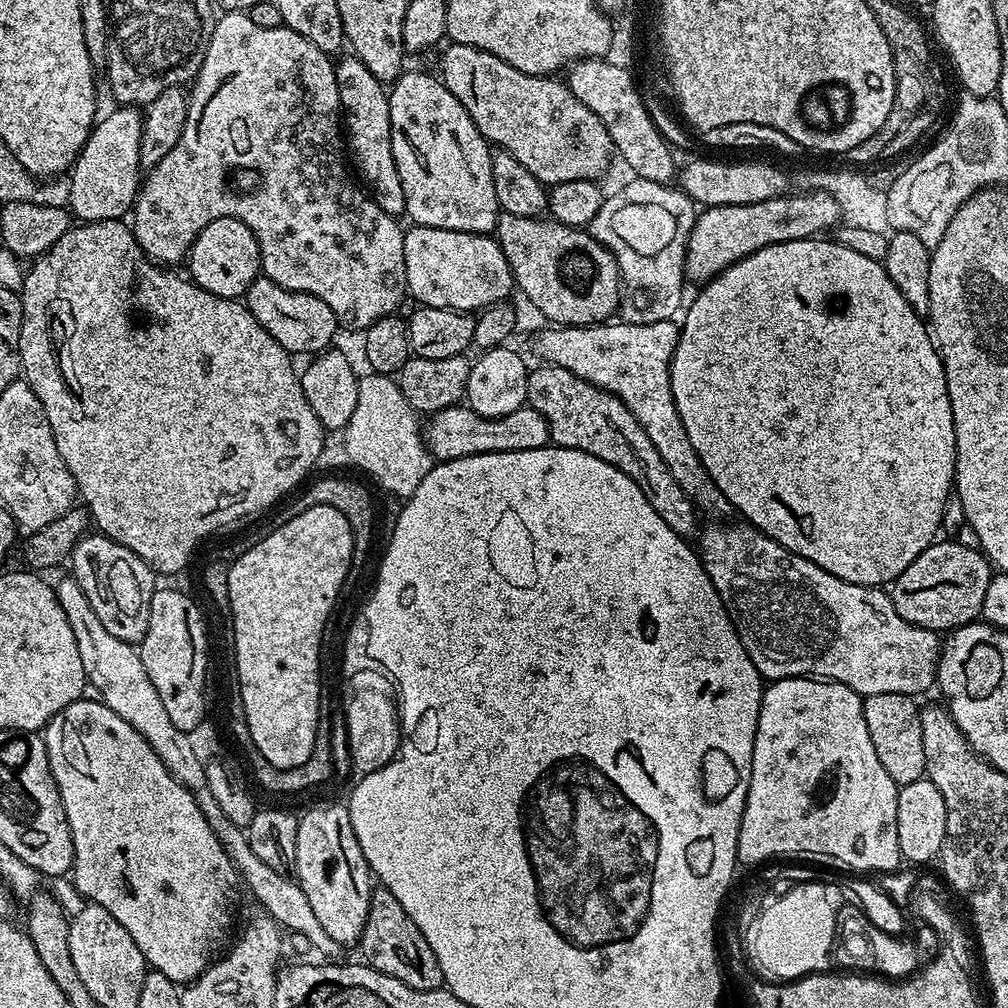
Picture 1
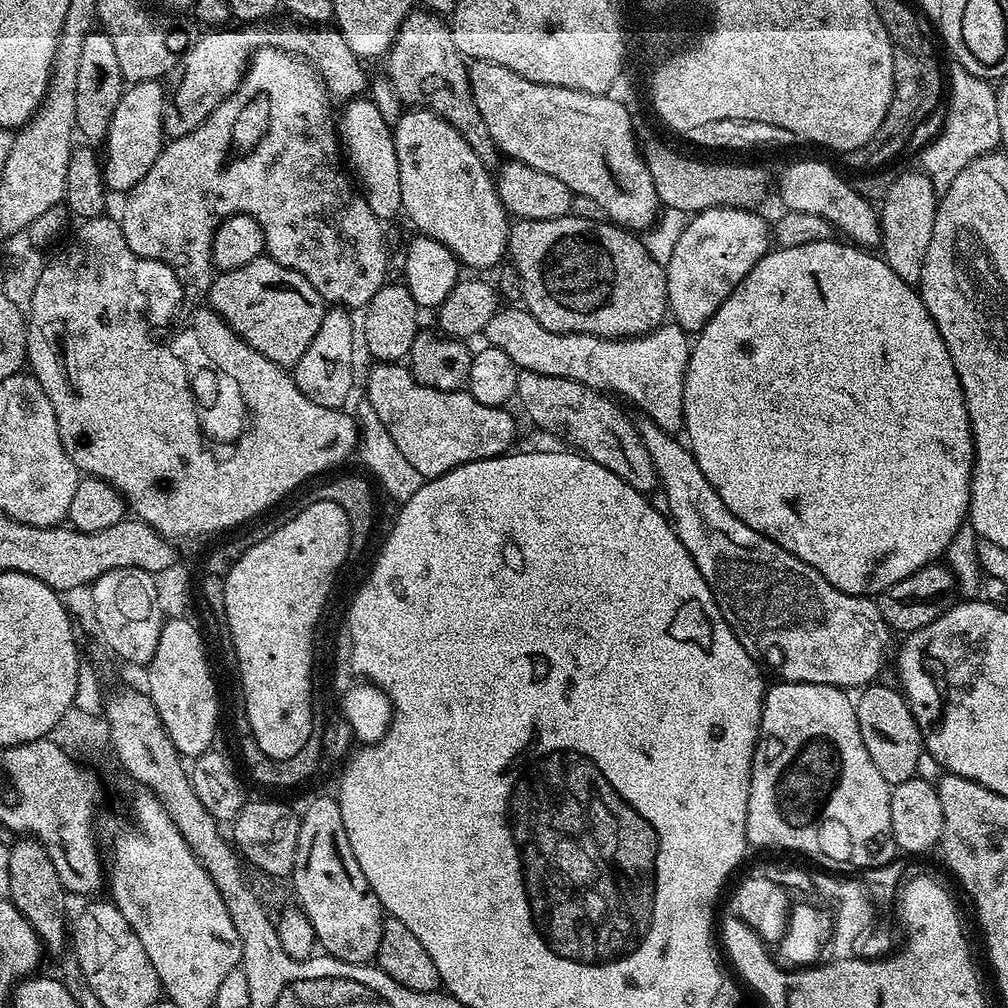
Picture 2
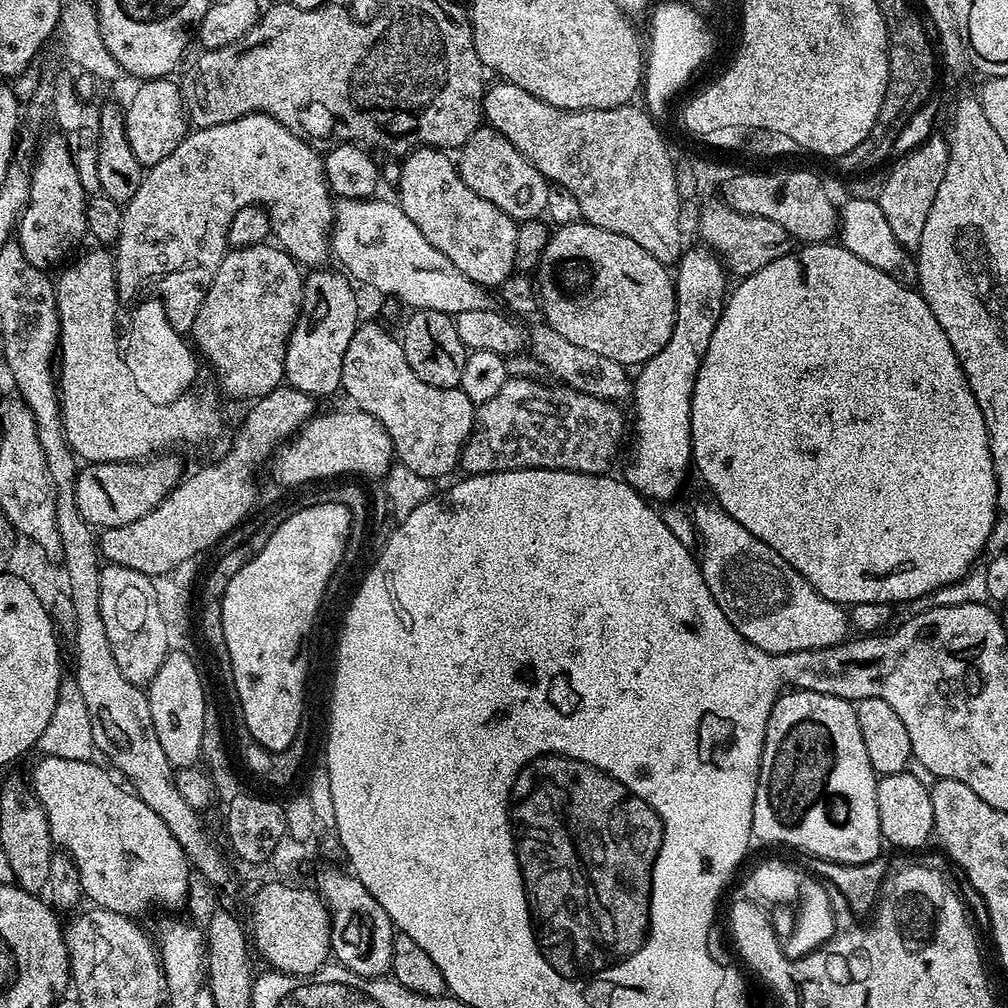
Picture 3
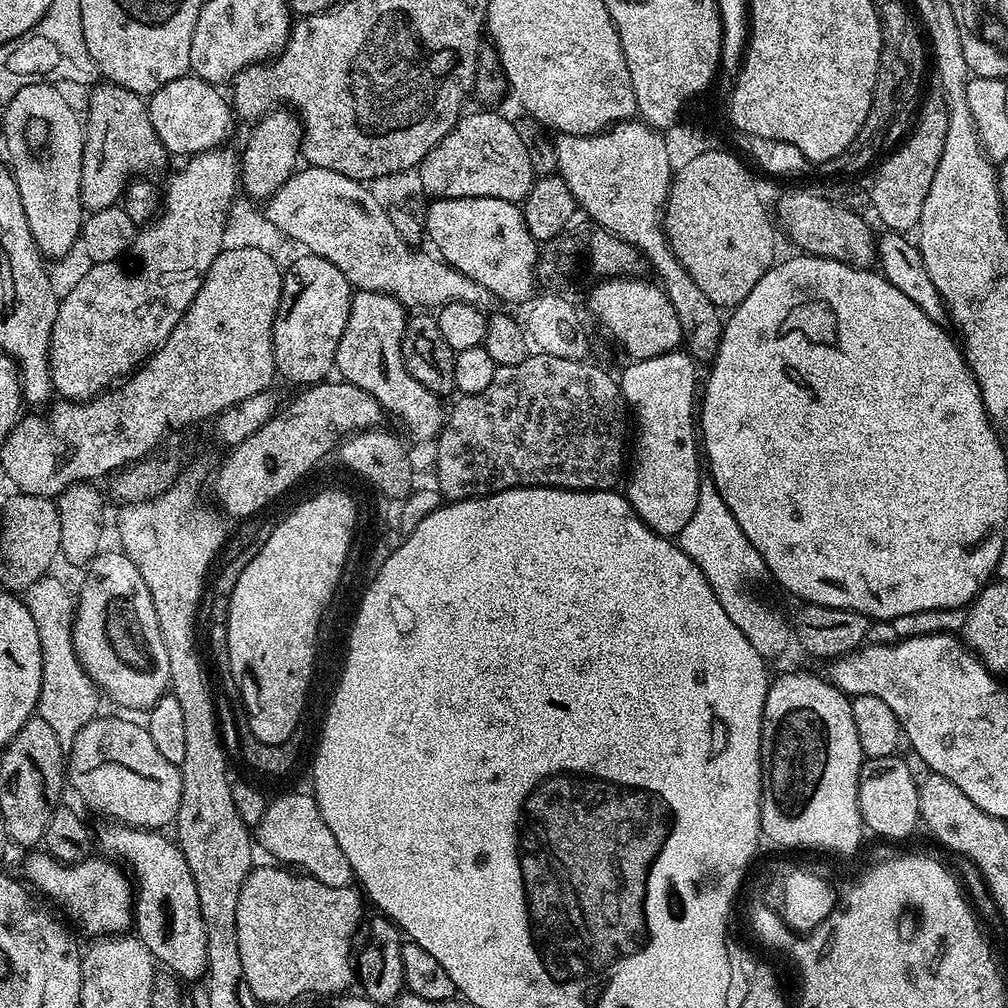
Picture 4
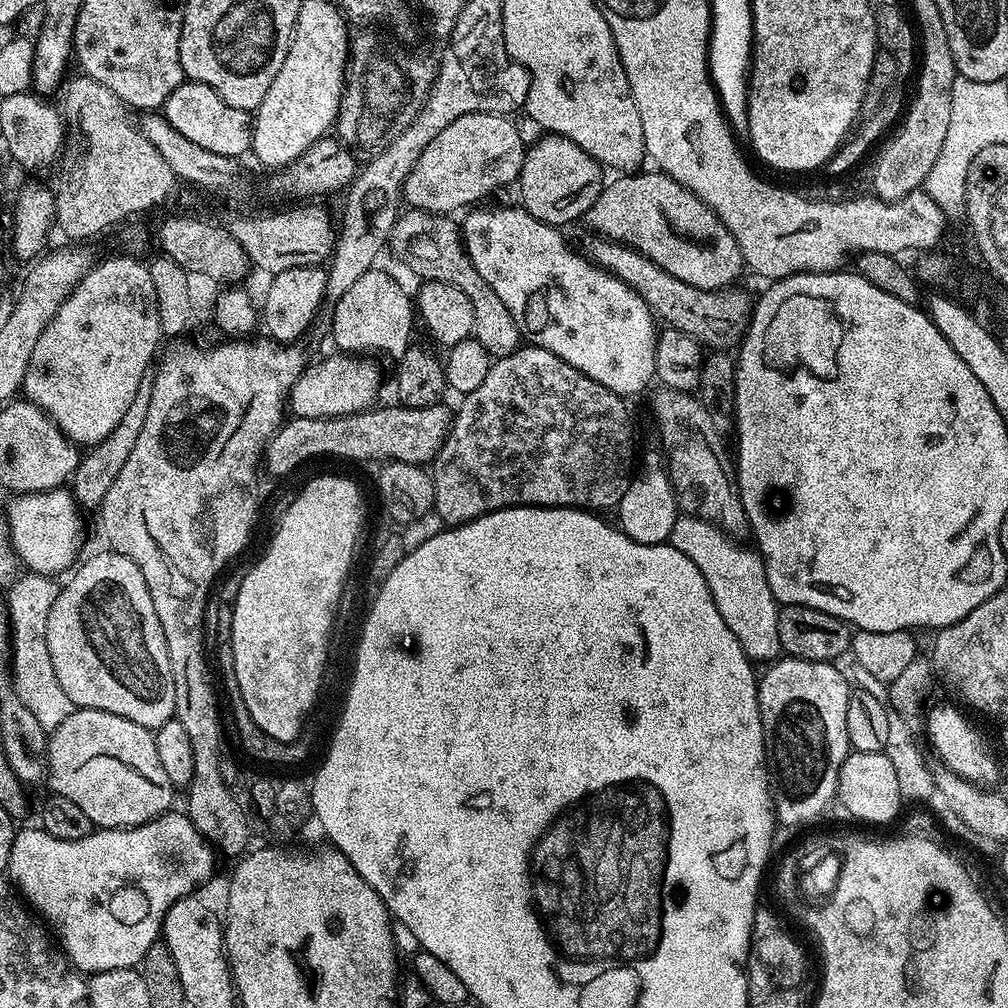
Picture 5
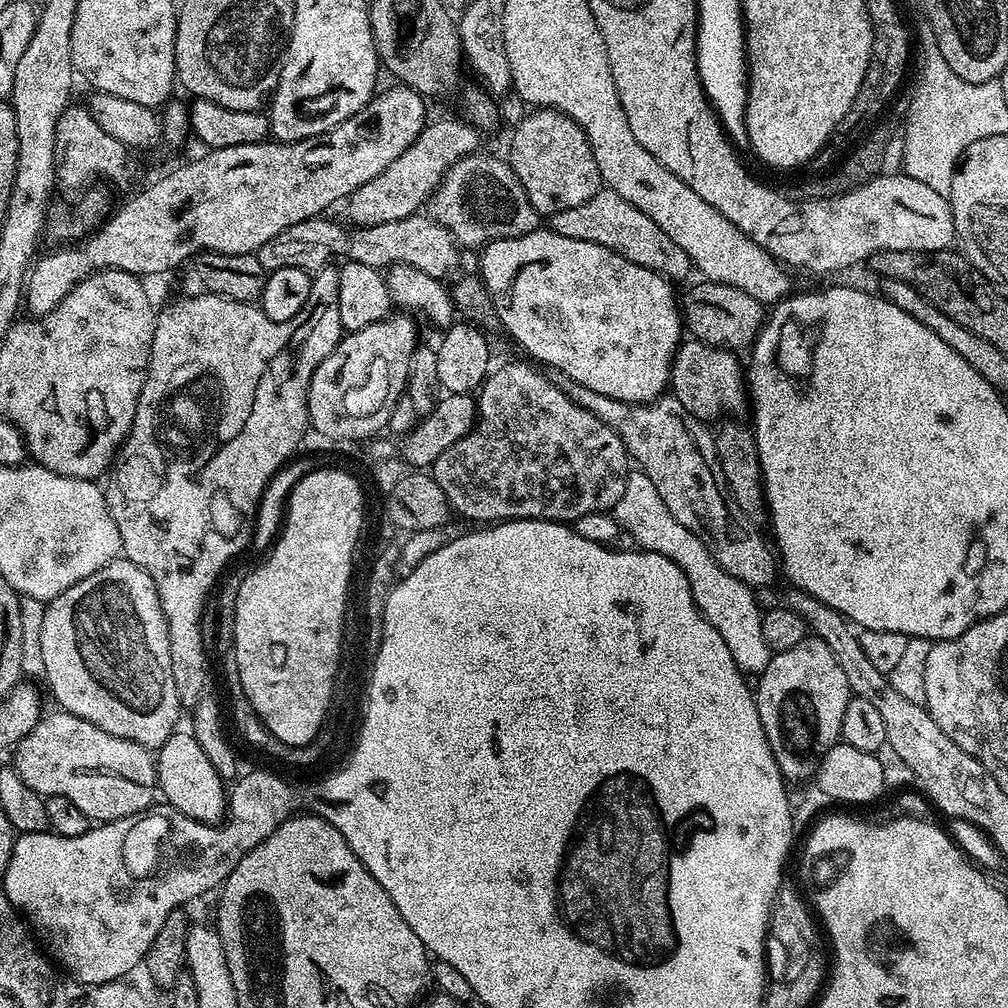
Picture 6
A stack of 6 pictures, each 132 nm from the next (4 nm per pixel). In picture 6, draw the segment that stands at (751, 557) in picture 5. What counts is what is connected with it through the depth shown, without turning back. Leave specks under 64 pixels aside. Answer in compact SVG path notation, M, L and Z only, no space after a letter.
M629 471L626 478L626 490L622 490L622 498L618 498L614 509L616 520L637 540L639 547L645 552L657 552L670 562L674 562L686 574L690 582L692 597L698 610L708 619L710 626L722 634L722 642L730 646L734 654L734 662L745 674L759 674L773 658L773 650L766 646L766 637L762 634L762 607L756 601L757 593L749 584L743 584L734 574L726 574L718 562L706 550L704 543L694 533L686 530L670 510L666 510L666 502L662 502L662 494L658 494L658 486L650 482L645 472Z

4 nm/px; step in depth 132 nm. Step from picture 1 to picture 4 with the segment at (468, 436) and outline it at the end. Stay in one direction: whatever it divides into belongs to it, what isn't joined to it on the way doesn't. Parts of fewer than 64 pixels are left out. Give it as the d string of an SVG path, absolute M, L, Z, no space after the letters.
M357 291L352 298L350 314L346 322L346 330L338 342L336 351L335 371L341 372L347 383L366 390L375 400L382 405L389 417L396 416L396 420L416 440L435 441L444 427L446 408L440 404L441 397L435 396L422 382L418 382L406 370L402 358L402 334L406 323L406 308L400 301L385 292L361 292Z

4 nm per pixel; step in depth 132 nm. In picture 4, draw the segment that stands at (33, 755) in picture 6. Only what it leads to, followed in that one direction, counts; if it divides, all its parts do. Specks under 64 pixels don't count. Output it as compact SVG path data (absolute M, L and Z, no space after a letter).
M97 715L73 738L66 756L66 780L90 807L109 821L126 824L130 828L164 830L175 821L182 802L182 774L179 767L166 762L166 757L154 747L143 723L123 720L120 716Z

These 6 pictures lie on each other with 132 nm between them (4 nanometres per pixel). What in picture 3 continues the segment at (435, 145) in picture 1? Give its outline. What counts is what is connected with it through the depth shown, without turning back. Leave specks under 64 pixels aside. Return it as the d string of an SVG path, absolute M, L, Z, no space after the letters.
M417 148L403 157L400 209L422 230L426 242L446 254L466 278L485 286L499 286L514 272L517 221L498 210L494 202L478 198L460 177L457 161L448 156L447 151L438 148Z

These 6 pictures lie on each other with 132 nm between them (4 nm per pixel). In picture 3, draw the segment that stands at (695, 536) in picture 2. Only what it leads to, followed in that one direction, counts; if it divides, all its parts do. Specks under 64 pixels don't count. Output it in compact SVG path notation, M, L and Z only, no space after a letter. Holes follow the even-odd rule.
M539 322L526 332L526 340L530 345L531 355L549 372L553 372L559 383L567 384L569 388L585 392L591 396L600 396L604 400L621 402L631 397L634 387L633 377L623 364L614 362L611 358L602 358L602 354L594 354L594 350L586 350L582 346L574 346L567 338L562 338L558 330L554 330L547 322ZM715 502L694 505L693 508L690 508L690 515L692 524L696 527L699 548L701 547L700 552L698 548L698 559L702 578L706 578L706 586L710 586L710 594L714 594L714 602L718 602L718 610L722 610L722 614L726 614L730 626L734 626L734 630L738 630L738 634L742 634L742 638L746 638L746 642L750 642L754 646L758 646L758 650L766 650L770 654L790 654L791 652L813 652L819 648L829 648L846 639L850 632L849 613L841 605L830 602L830 598L822 598L822 594L818 594L818 590L814 590L814 586L810 586L810 582L806 582L806 578L802 578L802 574L798 574L798 570L794 570L794 566L790 566L790 562L786 562L786 558L782 558L782 554L774 554L774 550L770 550L770 546L766 546L766 542L754 538L754 534L750 534L750 530L746 530L746 526L734 522L734 518L730 518L730 514L726 514L726 510L722 510Z

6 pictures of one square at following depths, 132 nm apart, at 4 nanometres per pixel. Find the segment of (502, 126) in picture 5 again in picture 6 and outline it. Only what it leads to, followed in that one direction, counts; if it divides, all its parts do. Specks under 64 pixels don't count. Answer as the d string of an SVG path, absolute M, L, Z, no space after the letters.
M463 119L436 120L425 123L424 129L418 138L382 174L370 178L366 186L358 186L346 201L348 216L353 225L367 226L378 223L394 222L396 219L406 219L417 215L428 197L440 185L448 167L462 156L471 156L479 153L481 129L472 127Z

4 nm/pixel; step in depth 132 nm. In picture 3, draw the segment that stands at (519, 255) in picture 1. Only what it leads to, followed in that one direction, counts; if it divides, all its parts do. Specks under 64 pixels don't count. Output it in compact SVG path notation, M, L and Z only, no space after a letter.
M587 222L559 226L549 235L548 245L540 259L539 276L539 311L541 313L544 312L543 319L547 324L554 330L558 330L558 334L562 334L562 338L567 338L569 342L574 342L574 346L582 346L586 350L594 350L594 354L602 354L602 358L611 358L614 362L625 366L639 366L650 358L654 358L654 354L658 354L662 350L662 346L666 346L666 342L670 342L670 338L674 334L676 285L673 273L670 271L669 265L658 262L658 258L654 258L654 254L646 254L646 250L642 250L642 246L638 246L638 242L633 242L631 238L626 238L626 234L614 234L614 230L602 230L602 226L594 226Z

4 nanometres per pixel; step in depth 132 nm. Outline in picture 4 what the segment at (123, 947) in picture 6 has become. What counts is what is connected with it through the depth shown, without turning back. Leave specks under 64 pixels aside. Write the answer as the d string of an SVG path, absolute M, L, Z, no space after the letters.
M43 850L33 851L29 856L32 857L24 864L27 883L41 897L49 896L82 931L89 932L89 937L124 934L133 927L134 884L119 863L108 858L89 858L77 864L62 864Z

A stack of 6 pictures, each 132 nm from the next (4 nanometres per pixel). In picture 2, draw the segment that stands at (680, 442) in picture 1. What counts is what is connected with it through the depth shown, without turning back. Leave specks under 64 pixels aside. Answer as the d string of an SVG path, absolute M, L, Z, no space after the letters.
M504 306L484 325L483 339L508 355L517 369L570 378L597 392L629 400L647 419L673 434L684 427L684 379L690 355L690 336L679 324L665 322L645 336L603 340L600 336L546 330L523 306Z

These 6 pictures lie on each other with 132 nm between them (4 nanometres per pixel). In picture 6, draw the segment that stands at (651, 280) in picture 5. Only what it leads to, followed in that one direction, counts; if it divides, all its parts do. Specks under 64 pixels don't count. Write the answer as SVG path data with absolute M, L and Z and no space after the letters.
M699 282L688 292L688 297L682 300L682 324L688 328L693 337L711 344L713 348L729 350L747 349L756 343L756 336L764 327L766 319L765 305L759 304L750 294L725 284L709 284Z

